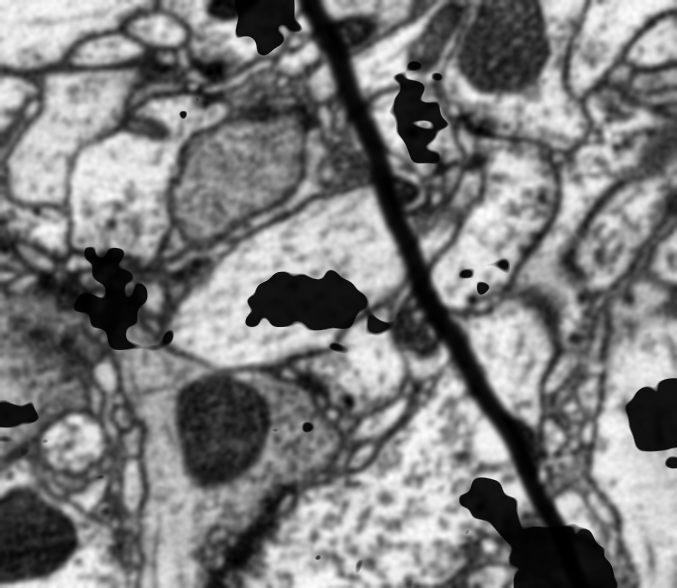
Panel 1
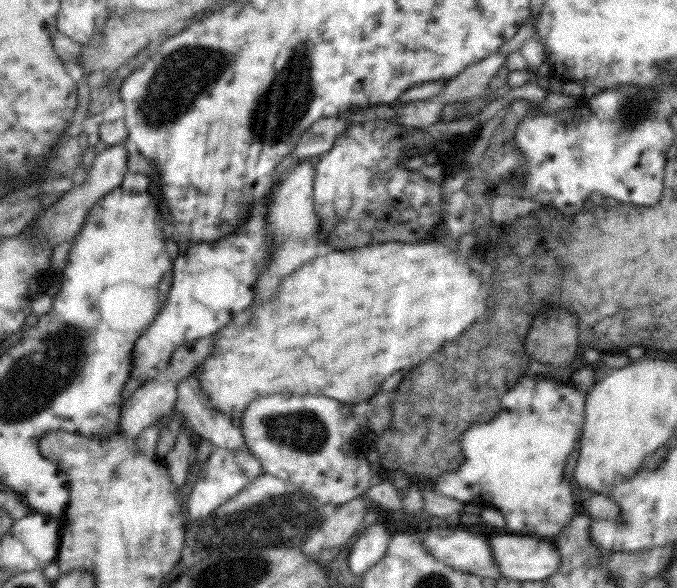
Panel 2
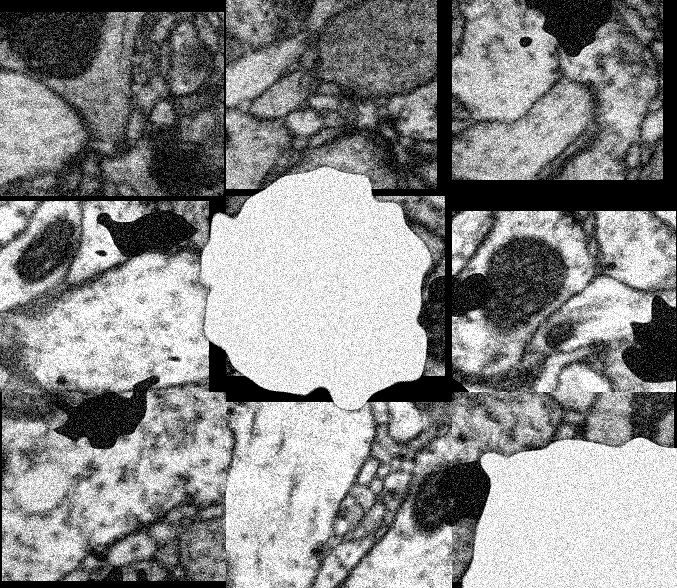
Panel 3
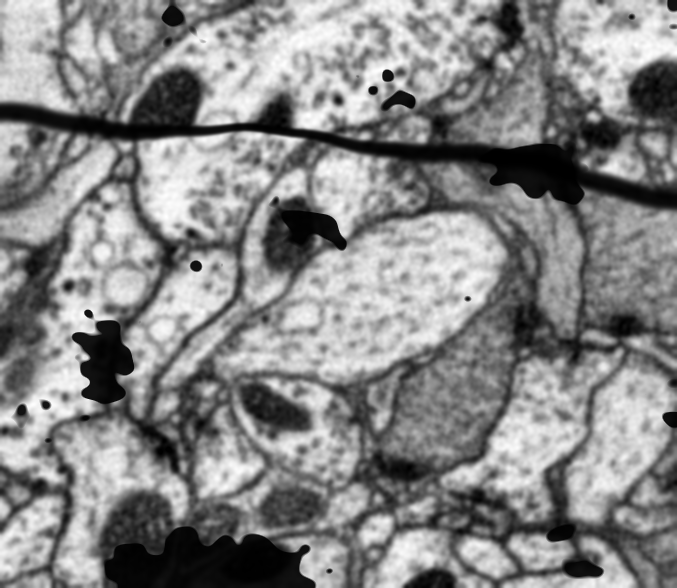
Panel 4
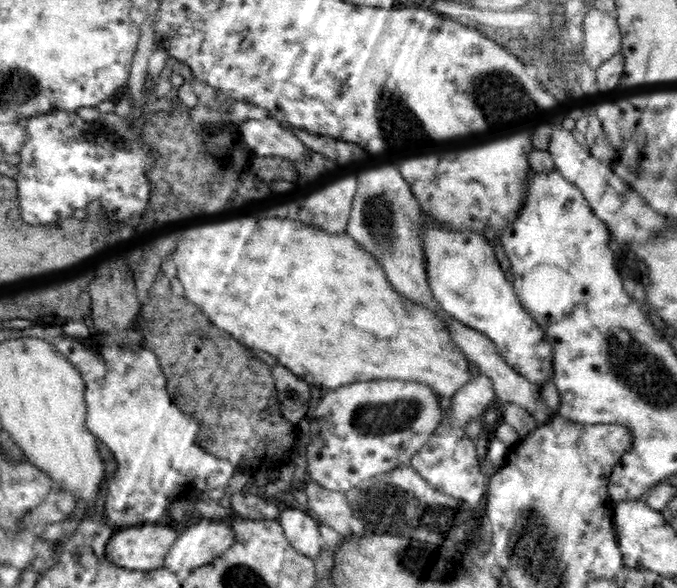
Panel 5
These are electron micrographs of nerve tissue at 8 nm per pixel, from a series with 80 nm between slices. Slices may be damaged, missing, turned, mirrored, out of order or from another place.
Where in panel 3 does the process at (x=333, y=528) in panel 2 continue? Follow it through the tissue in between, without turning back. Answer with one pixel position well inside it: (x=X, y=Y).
(x=286, y=95)

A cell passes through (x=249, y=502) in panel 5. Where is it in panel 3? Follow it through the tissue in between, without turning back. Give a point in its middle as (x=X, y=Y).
(x=509, y=54)

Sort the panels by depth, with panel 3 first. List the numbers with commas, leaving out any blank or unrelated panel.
3, 1, 4, 5, 2

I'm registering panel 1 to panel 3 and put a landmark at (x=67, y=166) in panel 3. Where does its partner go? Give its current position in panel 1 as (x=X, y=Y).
(x=159, y=303)

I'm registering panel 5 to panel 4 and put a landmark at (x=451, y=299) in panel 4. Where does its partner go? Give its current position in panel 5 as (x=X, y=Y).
(x=221, y=293)

